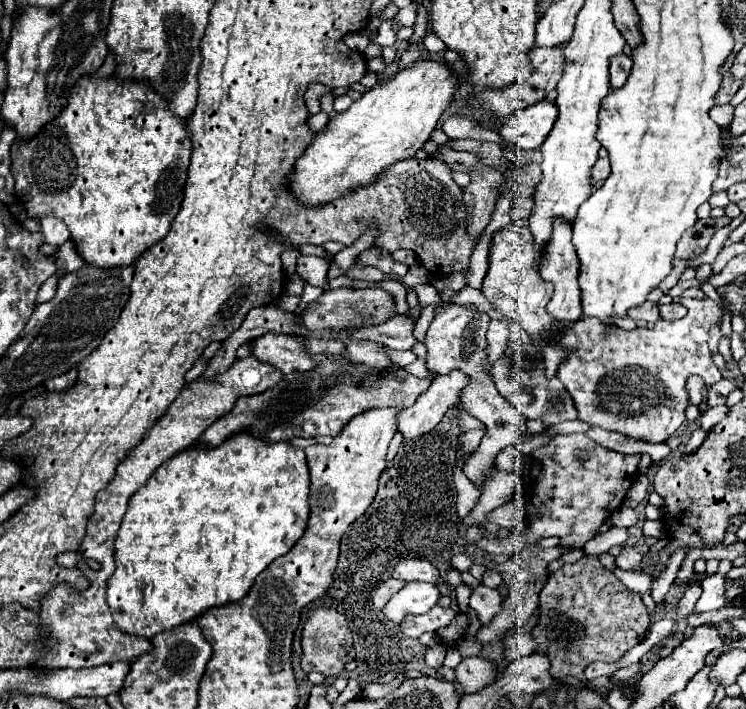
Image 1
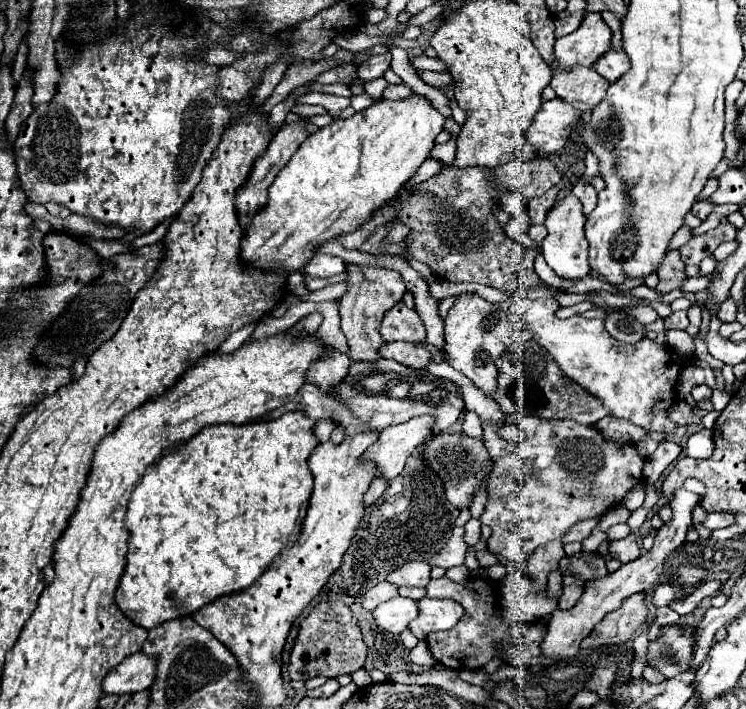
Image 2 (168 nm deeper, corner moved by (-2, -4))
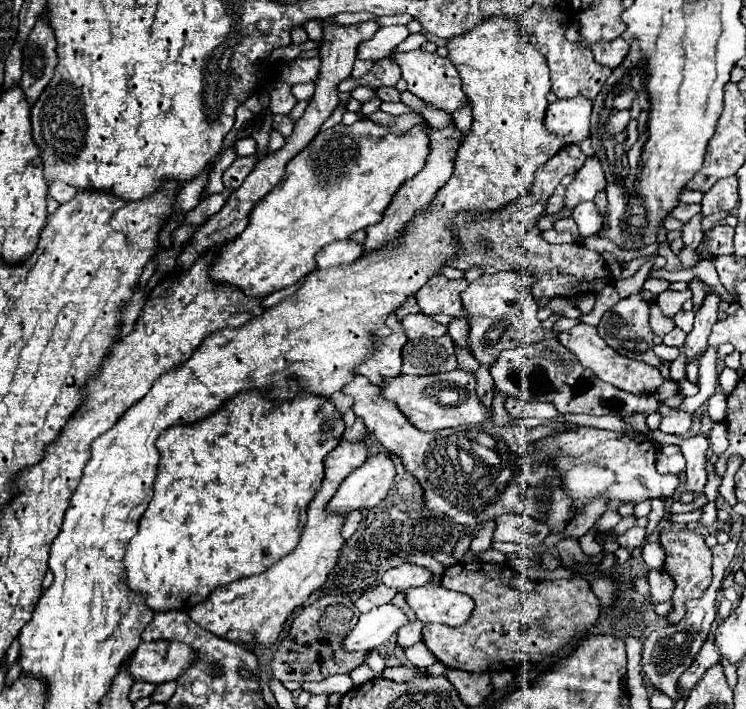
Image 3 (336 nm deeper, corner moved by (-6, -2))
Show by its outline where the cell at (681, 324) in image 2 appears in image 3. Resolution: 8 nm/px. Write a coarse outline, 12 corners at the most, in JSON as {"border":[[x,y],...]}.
{"border":[[677,327],[663,343],[669,347],[679,347],[685,343],[687,335]]}

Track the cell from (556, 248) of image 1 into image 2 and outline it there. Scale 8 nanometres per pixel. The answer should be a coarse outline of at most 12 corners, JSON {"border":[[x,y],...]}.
{"border":[[575,195],[547,213],[541,249],[563,279],[589,275],[585,215]]}

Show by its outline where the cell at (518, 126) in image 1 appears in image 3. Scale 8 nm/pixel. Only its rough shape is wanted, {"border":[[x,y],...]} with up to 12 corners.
{"border":[[557,99],[547,107],[545,127],[581,143],[589,137],[593,103]]}

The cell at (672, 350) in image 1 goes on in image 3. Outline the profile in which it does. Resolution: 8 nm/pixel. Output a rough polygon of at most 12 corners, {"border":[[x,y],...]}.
{"border":[[595,327],[559,333],[583,367],[629,391],[655,393],[659,369],[627,361]]}

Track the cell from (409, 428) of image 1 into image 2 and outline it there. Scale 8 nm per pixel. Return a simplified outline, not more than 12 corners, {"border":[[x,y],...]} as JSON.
{"border":[[431,415],[387,427],[363,455],[393,479],[433,435]]}

